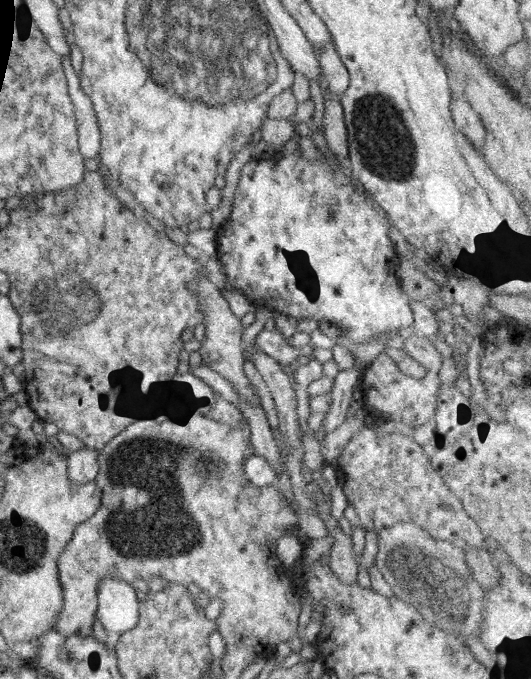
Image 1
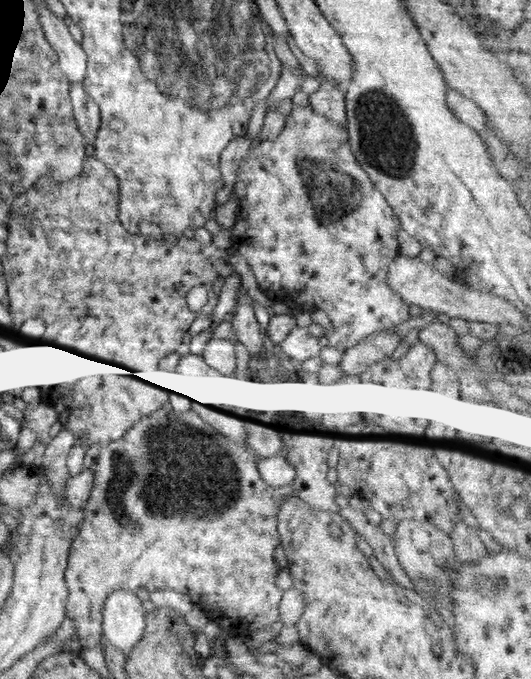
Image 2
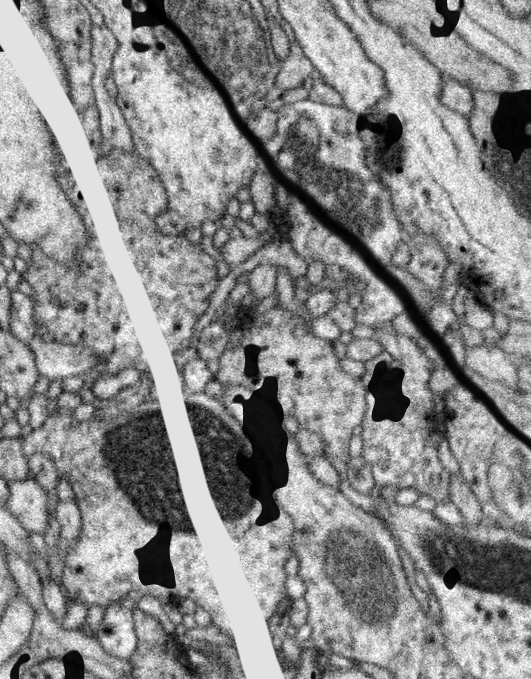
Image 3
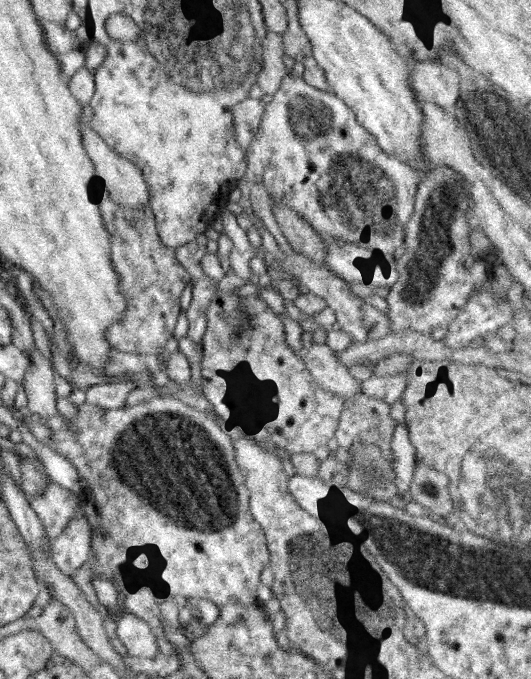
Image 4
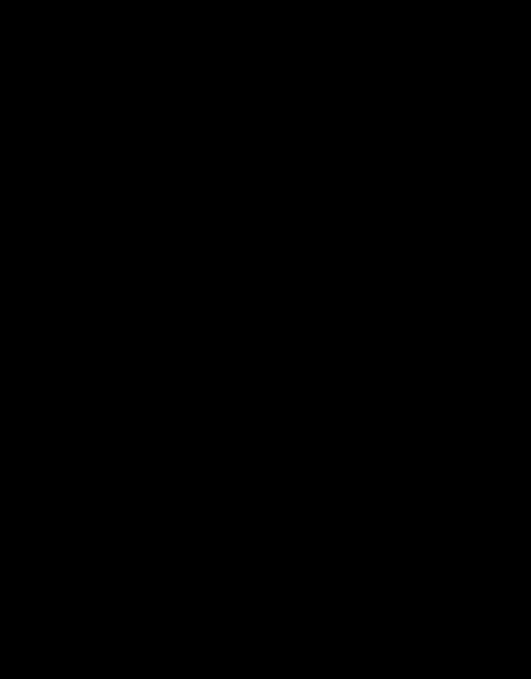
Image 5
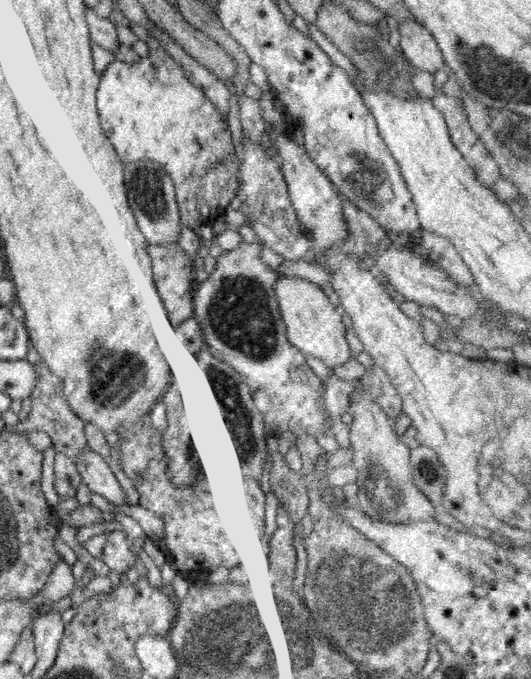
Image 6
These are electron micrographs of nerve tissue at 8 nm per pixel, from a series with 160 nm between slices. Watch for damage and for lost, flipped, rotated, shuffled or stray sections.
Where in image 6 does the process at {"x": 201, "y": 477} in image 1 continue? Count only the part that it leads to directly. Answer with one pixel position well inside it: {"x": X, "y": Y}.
{"x": 202, "y": 531}

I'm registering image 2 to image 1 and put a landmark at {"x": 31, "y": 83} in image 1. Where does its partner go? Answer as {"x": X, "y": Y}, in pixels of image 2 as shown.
{"x": 29, "y": 78}

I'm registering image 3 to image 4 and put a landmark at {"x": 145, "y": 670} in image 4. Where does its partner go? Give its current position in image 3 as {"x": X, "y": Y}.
{"x": 137, "y": 673}

